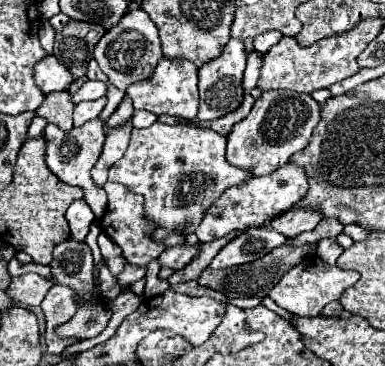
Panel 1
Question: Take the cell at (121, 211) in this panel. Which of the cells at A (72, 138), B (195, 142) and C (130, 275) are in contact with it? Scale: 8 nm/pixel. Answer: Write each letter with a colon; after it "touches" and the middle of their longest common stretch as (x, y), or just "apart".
A: touches (106, 201)
B: touches (124, 185)
C: touches (137, 265)

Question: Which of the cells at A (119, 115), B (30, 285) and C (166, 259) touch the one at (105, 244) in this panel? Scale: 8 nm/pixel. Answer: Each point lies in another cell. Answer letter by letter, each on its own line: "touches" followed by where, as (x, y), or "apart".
A: apart
B: apart
C: apart

